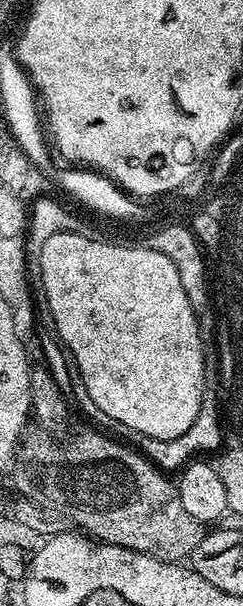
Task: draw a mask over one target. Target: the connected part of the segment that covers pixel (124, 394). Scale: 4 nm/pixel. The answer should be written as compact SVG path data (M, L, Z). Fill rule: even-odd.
M60 233L52 235L42 247L40 247L40 259L36 262L38 277L42 280L42 293L46 296L45 312L49 313L58 337L70 354L70 360L74 362L74 368L80 375L92 403L104 415L116 419L116 423L124 423L124 427L132 427L140 435L148 435L152 439L176 439L192 427L196 415L200 411L202 402L202 390L207 388L202 383L202 353L198 349L198 333L194 333L194 317L190 317L190 305L186 305L186 294L183 284L180 283L180 271L172 267L172 259L160 251L151 249L133 249L132 246L116 246L108 243L97 242L95 239L86 239L83 235L74 233Z

